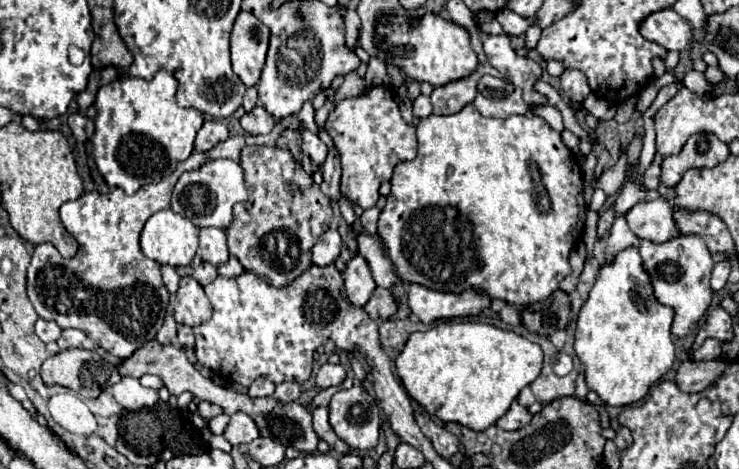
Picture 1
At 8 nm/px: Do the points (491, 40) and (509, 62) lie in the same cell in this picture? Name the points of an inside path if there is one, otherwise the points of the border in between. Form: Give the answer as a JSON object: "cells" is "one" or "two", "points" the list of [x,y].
{"cells":"one","points":[[494,51],[506,56]]}

